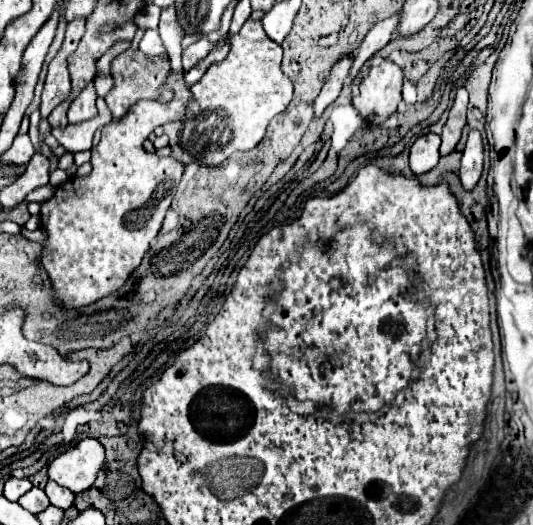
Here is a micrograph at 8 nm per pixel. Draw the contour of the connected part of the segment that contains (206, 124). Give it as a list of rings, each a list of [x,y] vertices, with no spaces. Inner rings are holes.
[[[246,20],[238,34],[230,36],[230,54],[222,62],[212,62],[206,74],[190,88],[192,98],[188,100],[186,112],[182,120],[164,124],[164,132],[170,136],[172,156],[182,164],[190,164],[194,160],[202,160],[204,164],[216,166],[224,162],[230,154],[240,150],[252,150],[264,138],[264,132],[274,116],[286,110],[292,100],[294,86],[288,76],[282,74],[282,48],[274,40],[268,40],[260,20]]]

